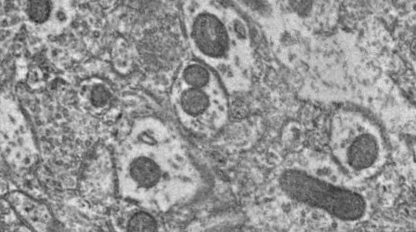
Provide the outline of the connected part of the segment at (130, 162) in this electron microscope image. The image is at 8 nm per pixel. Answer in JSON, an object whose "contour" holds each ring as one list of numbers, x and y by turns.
{"contour":[[155,115,132,117,129,134,111,148,116,175,116,195,130,200,146,210,167,214,176,206,190,204,208,187,204,172,194,163,184,143,172,135,172,129]]}

